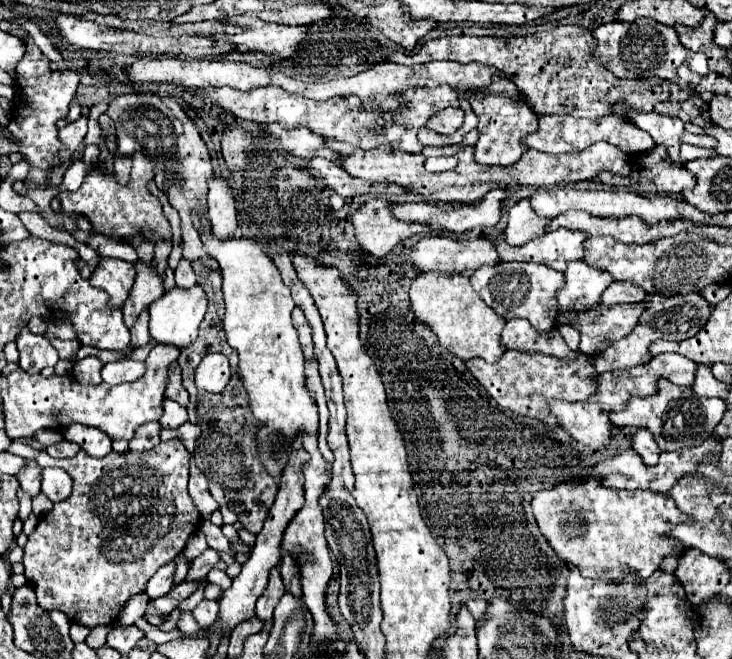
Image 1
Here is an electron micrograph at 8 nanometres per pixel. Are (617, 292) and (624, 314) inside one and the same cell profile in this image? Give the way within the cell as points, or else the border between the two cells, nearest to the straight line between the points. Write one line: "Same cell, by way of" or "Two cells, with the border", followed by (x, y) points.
Two cells, with the border (599, 305), (601, 308), (612, 308), (619, 304), (636, 304), (646, 301)

